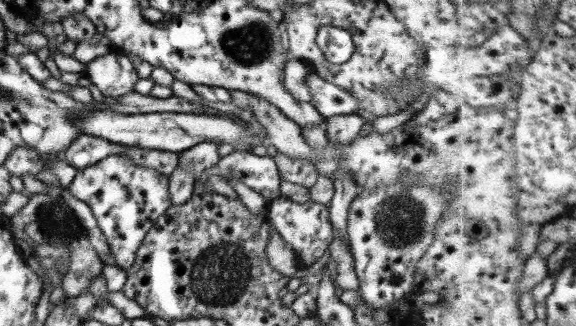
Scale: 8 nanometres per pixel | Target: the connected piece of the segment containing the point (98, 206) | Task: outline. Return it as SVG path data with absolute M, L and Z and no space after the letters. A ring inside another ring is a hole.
M113 154L90 167L78 170L64 191L90 206L106 236L116 267L127 272L148 230L171 206L169 177L170 174L162 175L153 169L138 167L125 155Z

